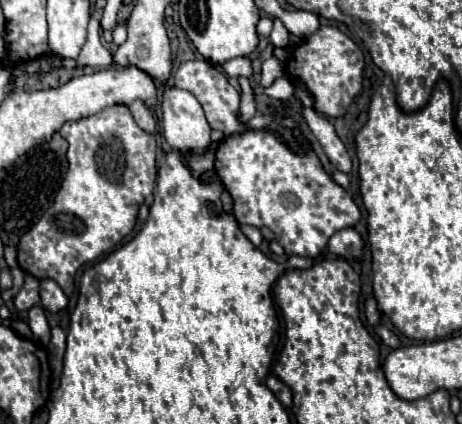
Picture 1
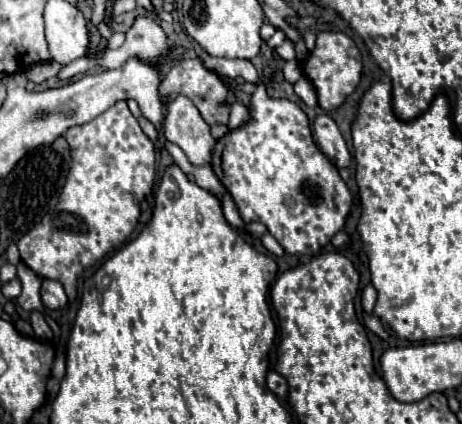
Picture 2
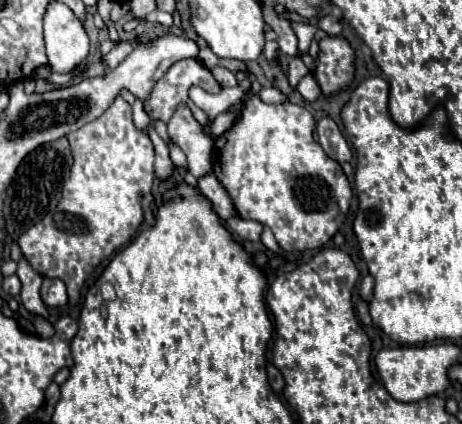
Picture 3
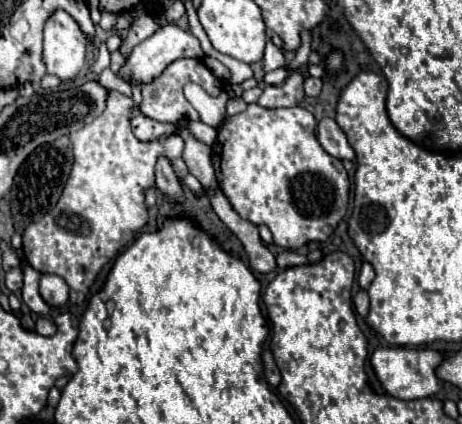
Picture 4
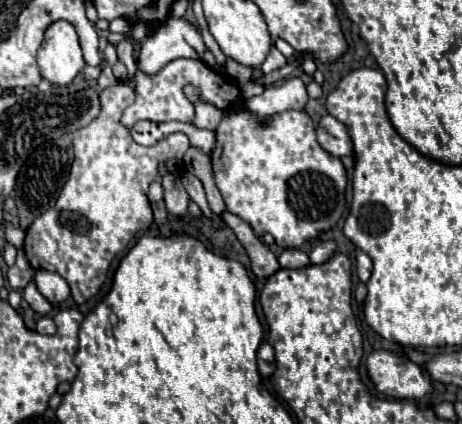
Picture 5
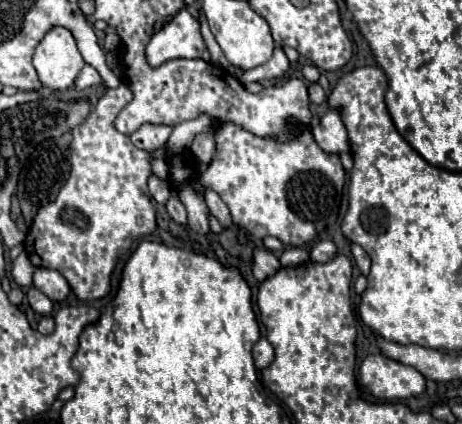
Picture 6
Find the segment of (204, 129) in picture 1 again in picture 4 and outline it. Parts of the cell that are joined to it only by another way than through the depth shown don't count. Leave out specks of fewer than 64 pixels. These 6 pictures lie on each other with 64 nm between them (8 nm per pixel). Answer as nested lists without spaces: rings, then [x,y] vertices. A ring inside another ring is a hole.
[[[186,130],[178,132],[184,140],[186,140],[186,148],[182,154],[182,160],[186,162],[190,174],[194,174],[200,184],[204,186],[206,194],[212,196],[216,192],[216,176],[214,176],[214,168],[212,168],[212,148],[194,140]]]

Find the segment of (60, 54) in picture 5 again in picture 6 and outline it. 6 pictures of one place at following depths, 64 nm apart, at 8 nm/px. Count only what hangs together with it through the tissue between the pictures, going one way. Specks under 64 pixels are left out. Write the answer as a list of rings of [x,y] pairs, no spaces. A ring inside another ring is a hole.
[[[52,28],[34,52],[38,80],[48,90],[70,88],[84,64],[86,62],[76,48],[76,40],[66,28]]]

